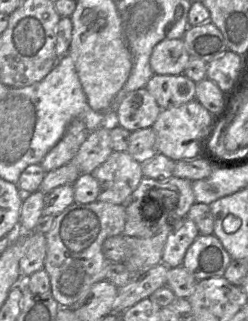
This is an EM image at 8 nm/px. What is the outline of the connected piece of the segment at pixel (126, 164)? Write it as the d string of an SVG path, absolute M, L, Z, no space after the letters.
M113 151L92 175L99 184L97 200L111 204L123 204L144 178L142 164L126 151Z

